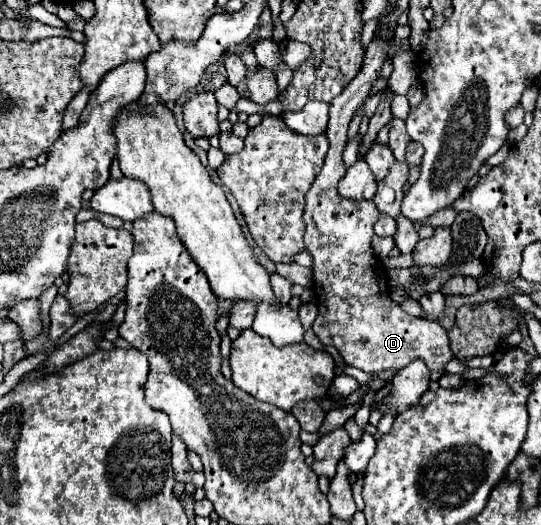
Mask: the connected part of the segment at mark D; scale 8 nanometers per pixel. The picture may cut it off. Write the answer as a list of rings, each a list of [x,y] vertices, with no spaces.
[[[372,40],[366,50],[358,76],[344,88],[330,104],[330,120],[326,136],[330,150],[324,166],[316,176],[312,188],[306,192],[304,210],[304,246],[314,258],[314,302],[318,316],[314,320],[314,332],[322,344],[334,346],[348,366],[360,368],[366,374],[400,372],[414,360],[424,360],[430,372],[444,374],[446,364],[454,358],[448,342],[448,332],[438,324],[424,318],[406,314],[398,302],[390,300],[386,288],[386,270],[372,252],[370,240],[374,236],[372,226],[378,220],[378,208],[372,200],[348,200],[336,190],[340,176],[346,172],[342,164],[342,150],[346,146],[346,130],[356,114],[358,106],[368,98],[372,84],[378,80],[384,62],[384,44]]]

